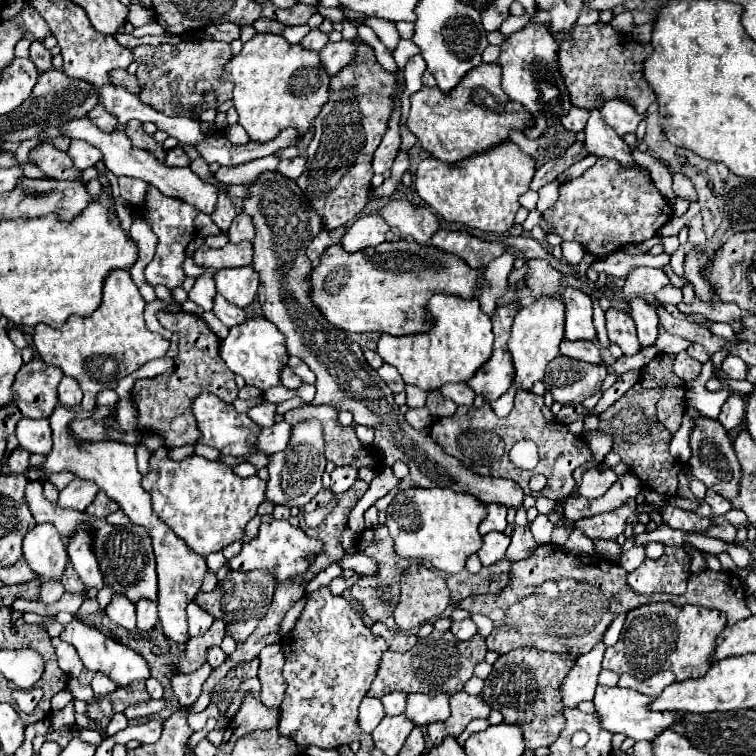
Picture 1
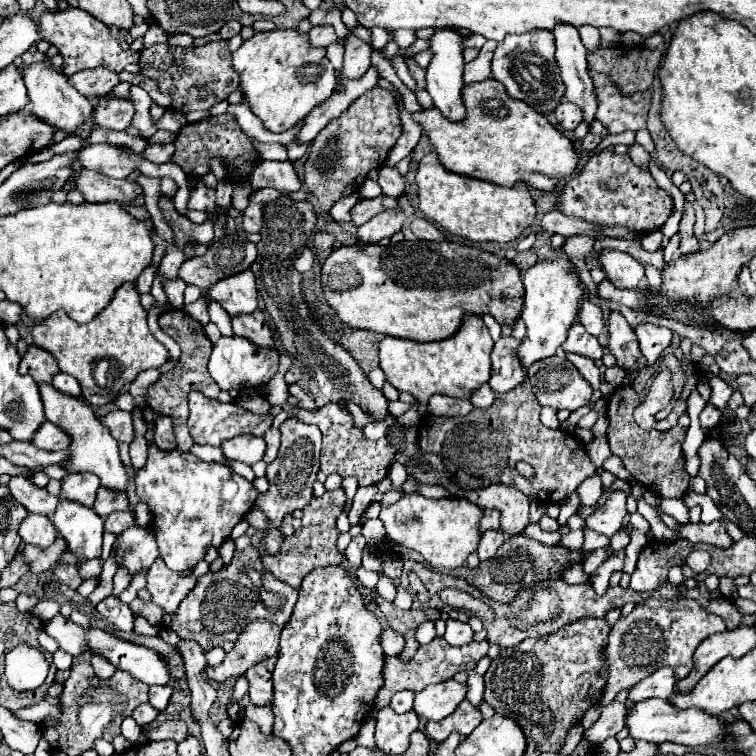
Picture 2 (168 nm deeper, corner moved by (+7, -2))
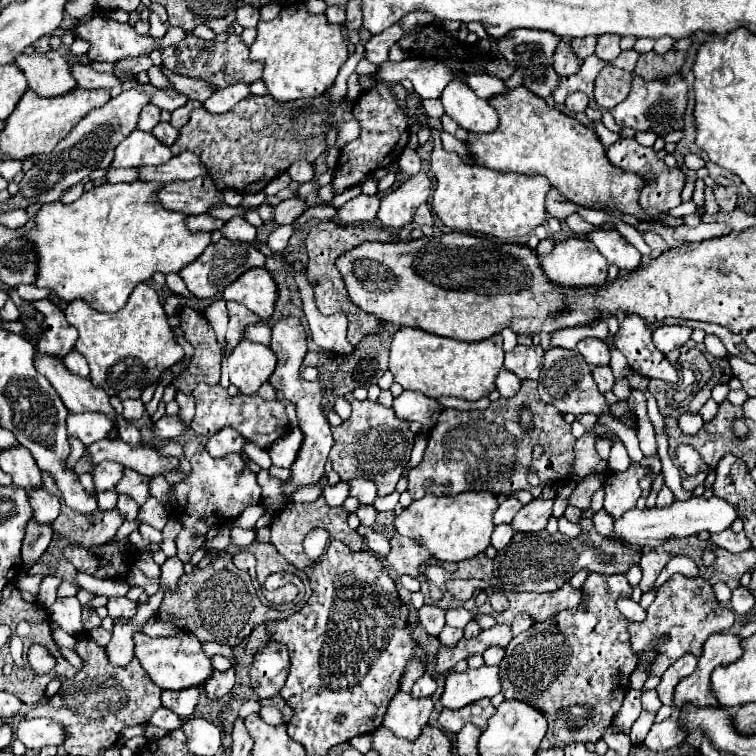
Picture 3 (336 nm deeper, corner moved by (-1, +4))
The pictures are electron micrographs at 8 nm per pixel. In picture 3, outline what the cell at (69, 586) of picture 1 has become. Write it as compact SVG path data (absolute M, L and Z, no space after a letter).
M70 544L70 546L64 548L64 556L66 556L66 560L70 560L70 562L76 566L76 570L80 570L80 572L94 574L94 572L98 570L98 560L96 560L96 556L92 556L86 548L80 548L80 546Z

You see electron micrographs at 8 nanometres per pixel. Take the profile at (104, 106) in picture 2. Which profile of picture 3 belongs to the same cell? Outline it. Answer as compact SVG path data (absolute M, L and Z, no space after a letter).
M148 104L148 106L144 108L144 112L140 114L138 128L144 130L144 132L150 132L158 122L160 122L160 108L154 106L154 104Z

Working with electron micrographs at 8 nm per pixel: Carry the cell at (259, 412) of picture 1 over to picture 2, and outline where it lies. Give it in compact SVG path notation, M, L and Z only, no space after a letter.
M268 428L266 434L264 434L264 440L266 440L268 448L266 448L266 454L264 454L262 460L268 464L268 462L272 462L272 458L276 458L276 452L278 452L278 446L280 446L280 432L274 430L274 428Z

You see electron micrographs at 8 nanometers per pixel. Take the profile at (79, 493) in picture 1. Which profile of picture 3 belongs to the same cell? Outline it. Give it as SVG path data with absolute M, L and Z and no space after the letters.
M110 460L100 462L100 464L94 468L94 472L92 472L94 484L96 484L96 492L116 488L116 484L118 484L120 478L122 478L122 474L124 474L124 466L122 466L122 464L110 462Z

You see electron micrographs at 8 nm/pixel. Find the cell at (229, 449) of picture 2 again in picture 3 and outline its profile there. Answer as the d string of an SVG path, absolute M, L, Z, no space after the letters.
M222 428L220 432L216 432L214 436L210 436L206 440L206 450L210 456L222 458L230 452L242 452L244 444L246 444L246 440L240 440L240 436L236 436L236 432L232 432L232 428Z

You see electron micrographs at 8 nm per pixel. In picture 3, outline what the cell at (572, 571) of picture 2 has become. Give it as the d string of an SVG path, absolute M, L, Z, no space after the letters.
M590 573L582 586L582 604L578 608L562 610L556 616L534 624L530 630L514 636L508 644L506 656L500 662L502 694L508 700L528 702L548 716L548 732L544 736L544 742L540 744L542 750L548 750L552 746L564 748L572 742L598 742L620 710L624 692L630 684L630 674L638 662L628 636L630 622L616 608L616 600L620 596L632 596L632 586L628 584L626 576Z

